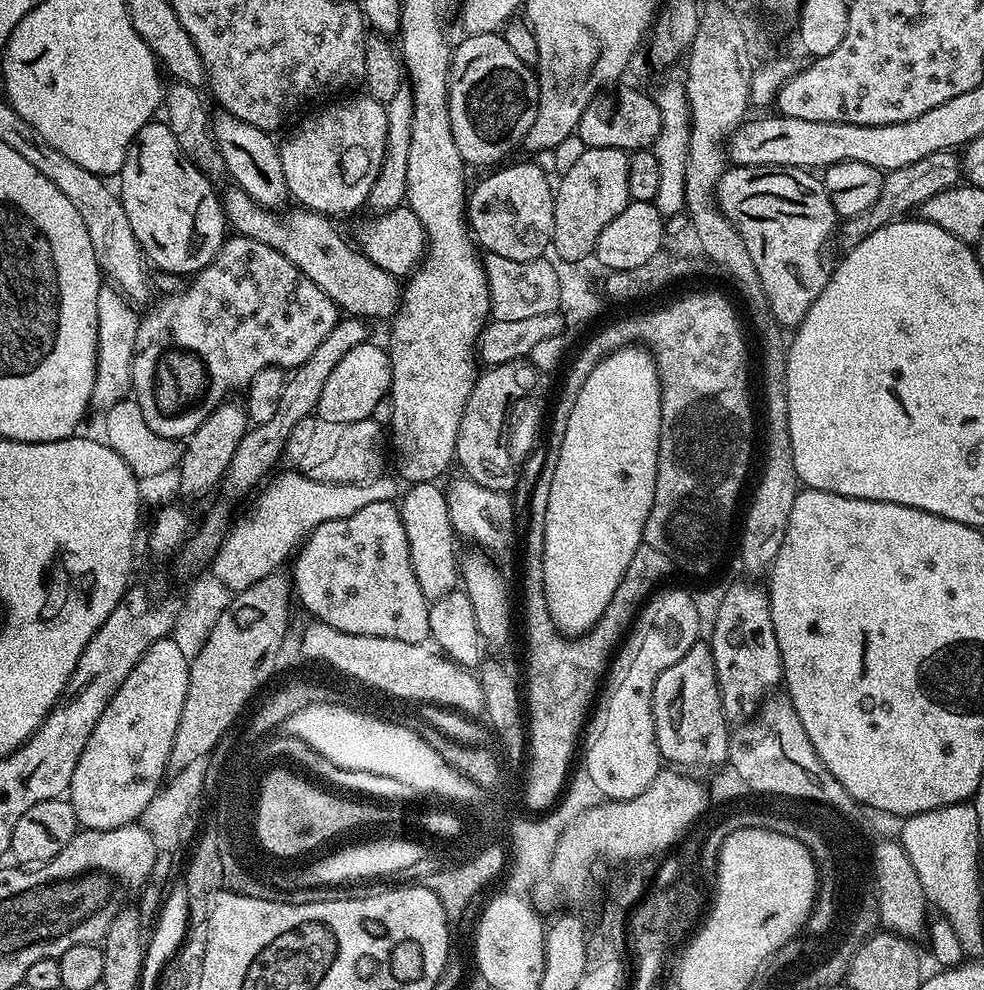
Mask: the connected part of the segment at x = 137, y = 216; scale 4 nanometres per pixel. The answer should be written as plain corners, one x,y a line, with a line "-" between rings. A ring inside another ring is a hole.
156,123
142,126
132,139
118,174
118,195
145,257
164,272
188,278
202,271
224,244
224,205
214,184
179,148
167,124

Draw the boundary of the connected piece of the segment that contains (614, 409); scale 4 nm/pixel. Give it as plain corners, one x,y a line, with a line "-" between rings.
617,347
584,378
566,422
562,450
558,450
558,458
552,464
550,502
546,502
544,585
556,627
572,638
591,630
598,618
602,618
606,606
610,606
610,598
614,598
614,590
618,590
618,582
622,582
634,550
640,548
646,518
650,518
654,506
662,426
660,370
655,355
647,347
628,347

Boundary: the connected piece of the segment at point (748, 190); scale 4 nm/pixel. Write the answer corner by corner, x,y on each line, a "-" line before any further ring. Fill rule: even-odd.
732,166
720,179
716,192
718,207
724,216
742,234
750,258
754,258
754,267
768,299
768,309
781,328
794,330
806,318
810,306
822,294
832,277
834,260
828,257
828,243
834,240
838,228
838,217
834,206
824,188
819,175
807,168
783,168
782,166

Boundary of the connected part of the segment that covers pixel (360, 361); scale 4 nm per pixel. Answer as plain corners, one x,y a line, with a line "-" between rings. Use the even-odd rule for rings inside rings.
365,342
354,346
345,354
342,362
330,370
326,386
322,386
322,398
318,398
316,412
326,422
358,422
371,417
374,406
389,395
392,386
392,359
379,343

